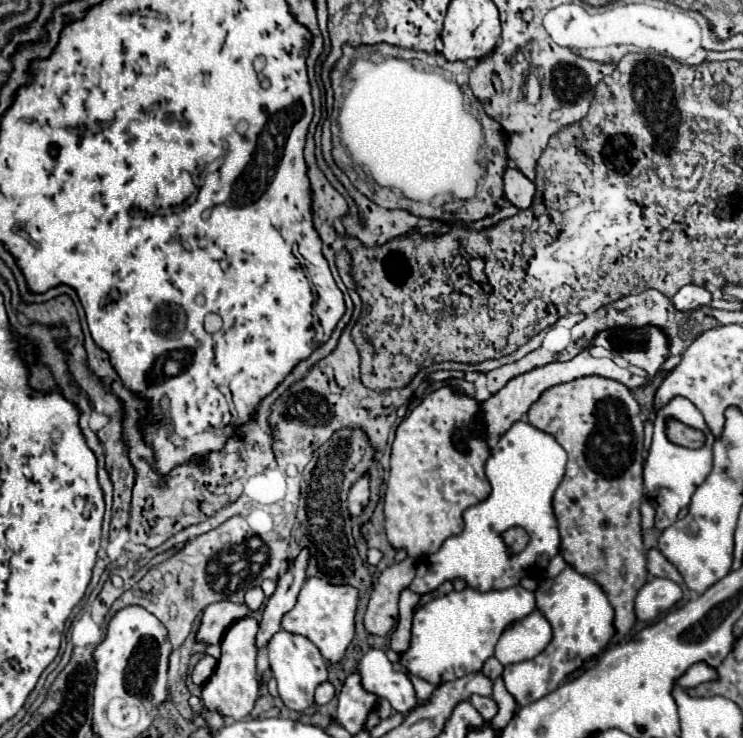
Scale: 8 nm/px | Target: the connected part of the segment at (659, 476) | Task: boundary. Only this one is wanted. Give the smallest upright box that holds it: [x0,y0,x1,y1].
[644,398,714,530]

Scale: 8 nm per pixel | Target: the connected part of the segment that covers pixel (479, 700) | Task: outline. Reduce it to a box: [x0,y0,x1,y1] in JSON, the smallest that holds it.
[470,696,496,720]

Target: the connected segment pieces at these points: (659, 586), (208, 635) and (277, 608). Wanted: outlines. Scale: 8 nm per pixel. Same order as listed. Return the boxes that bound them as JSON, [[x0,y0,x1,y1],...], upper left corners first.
[[636,578,682,622],[196,600,250,644],[256,550,308,650]]

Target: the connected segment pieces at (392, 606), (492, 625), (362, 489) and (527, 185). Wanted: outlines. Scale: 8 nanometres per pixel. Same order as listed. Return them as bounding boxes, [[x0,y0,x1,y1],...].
[[364,558,416,636],[400,586,534,686],[347,476,370,516],[504,168,536,210]]

